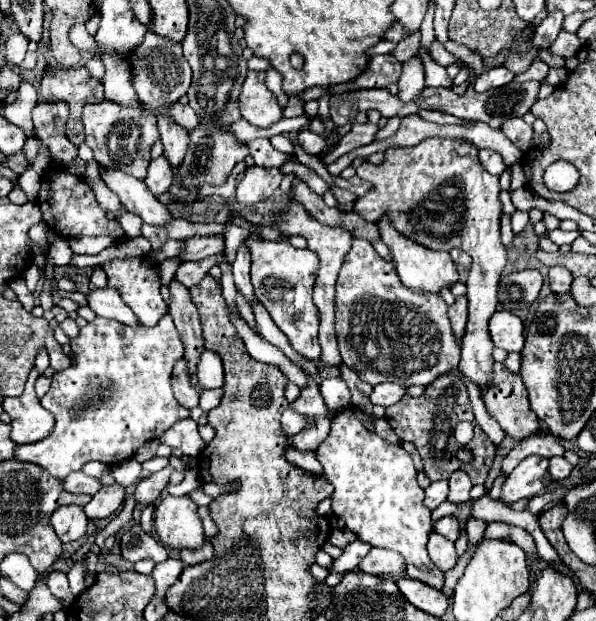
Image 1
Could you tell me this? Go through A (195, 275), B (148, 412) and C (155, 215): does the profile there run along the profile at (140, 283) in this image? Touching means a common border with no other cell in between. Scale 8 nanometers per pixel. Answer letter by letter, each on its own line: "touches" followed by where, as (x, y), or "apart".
A: apart
B: touches (152, 326)
C: apart

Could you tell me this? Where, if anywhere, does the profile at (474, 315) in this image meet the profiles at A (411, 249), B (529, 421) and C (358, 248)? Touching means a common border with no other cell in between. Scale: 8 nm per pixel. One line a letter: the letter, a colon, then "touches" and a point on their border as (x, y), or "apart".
A: touches (410, 238)
B: touches (491, 376)
C: touches (460, 356)

